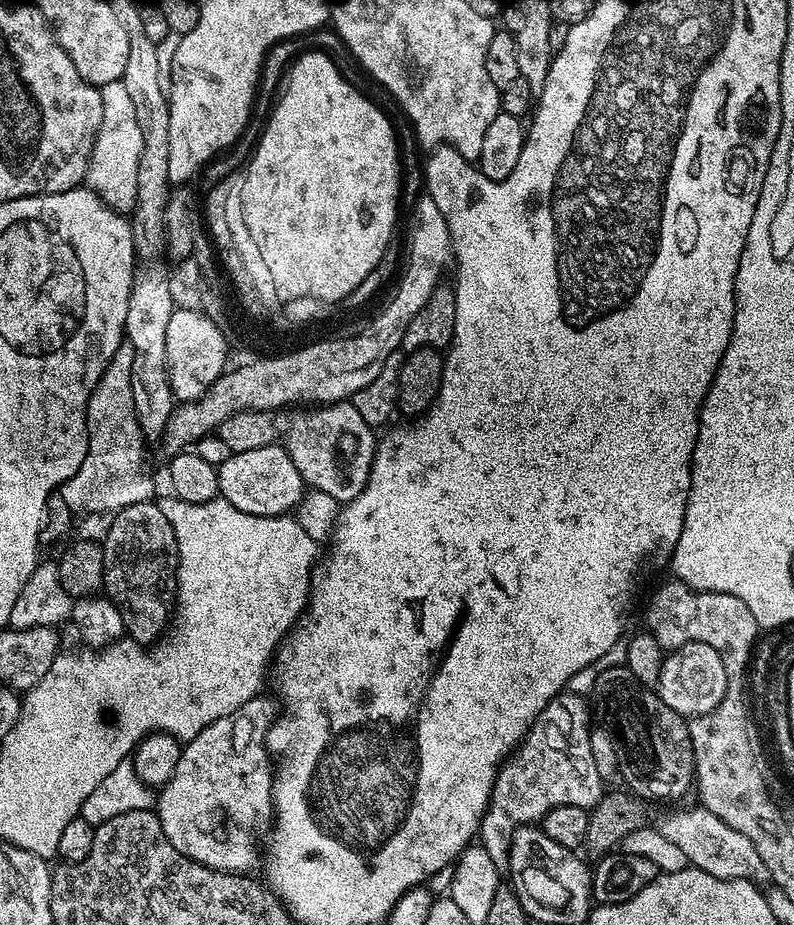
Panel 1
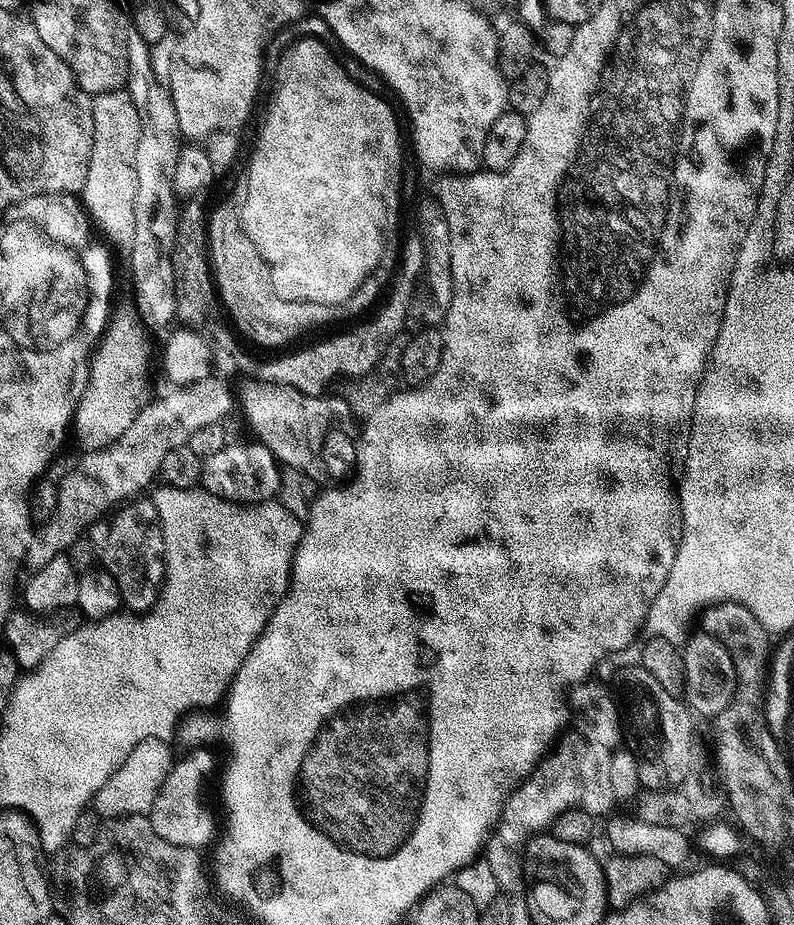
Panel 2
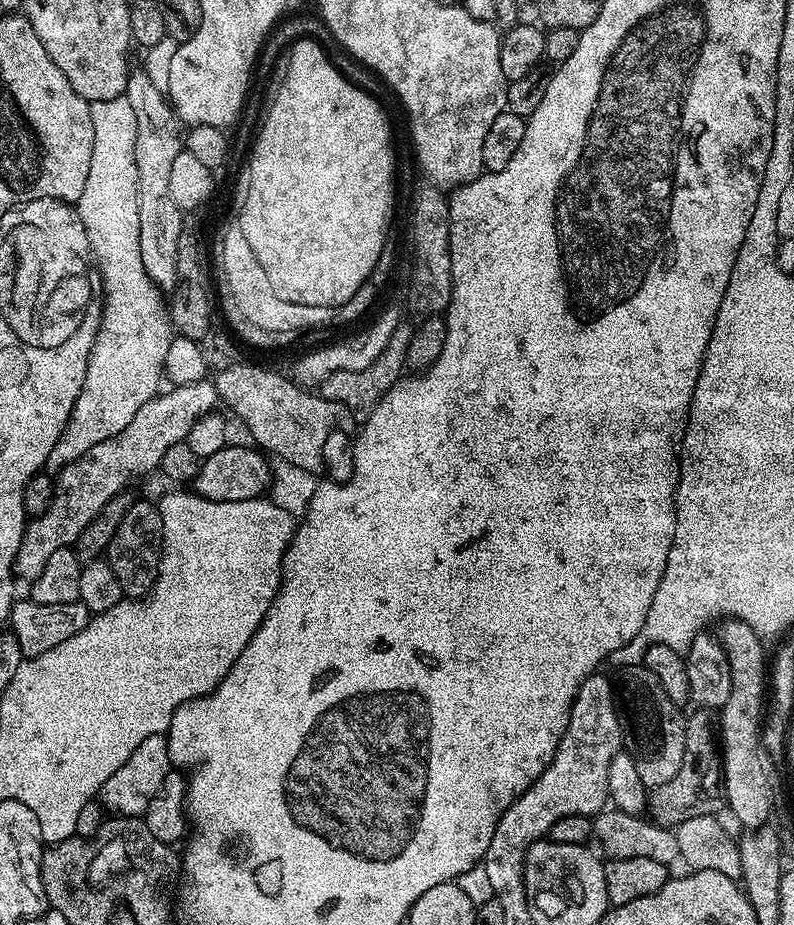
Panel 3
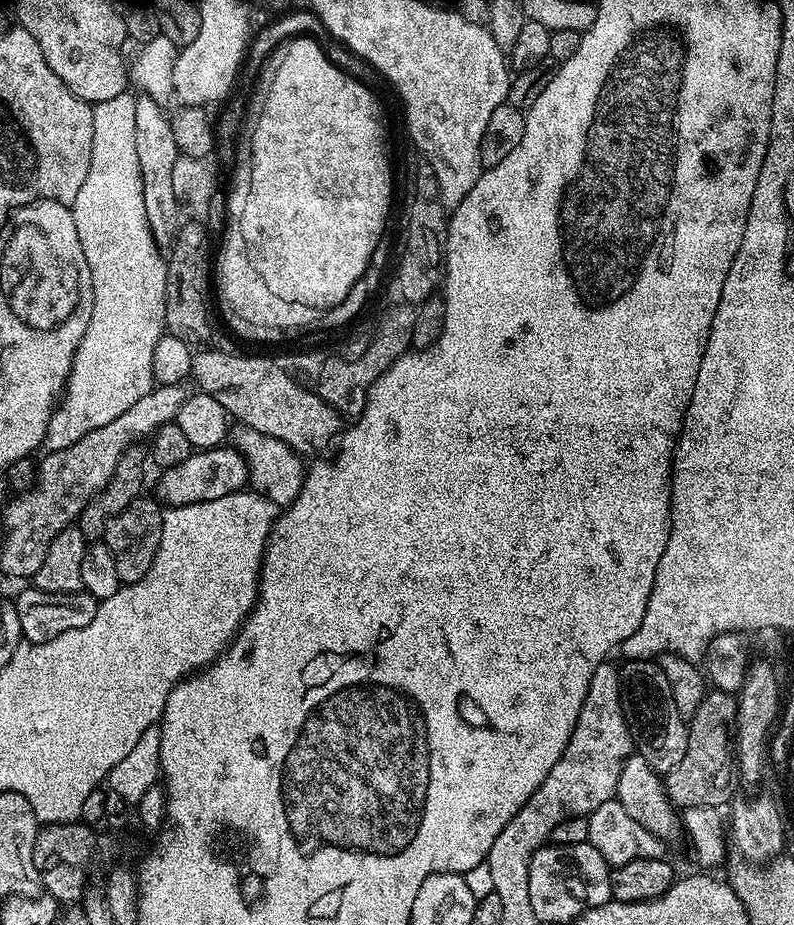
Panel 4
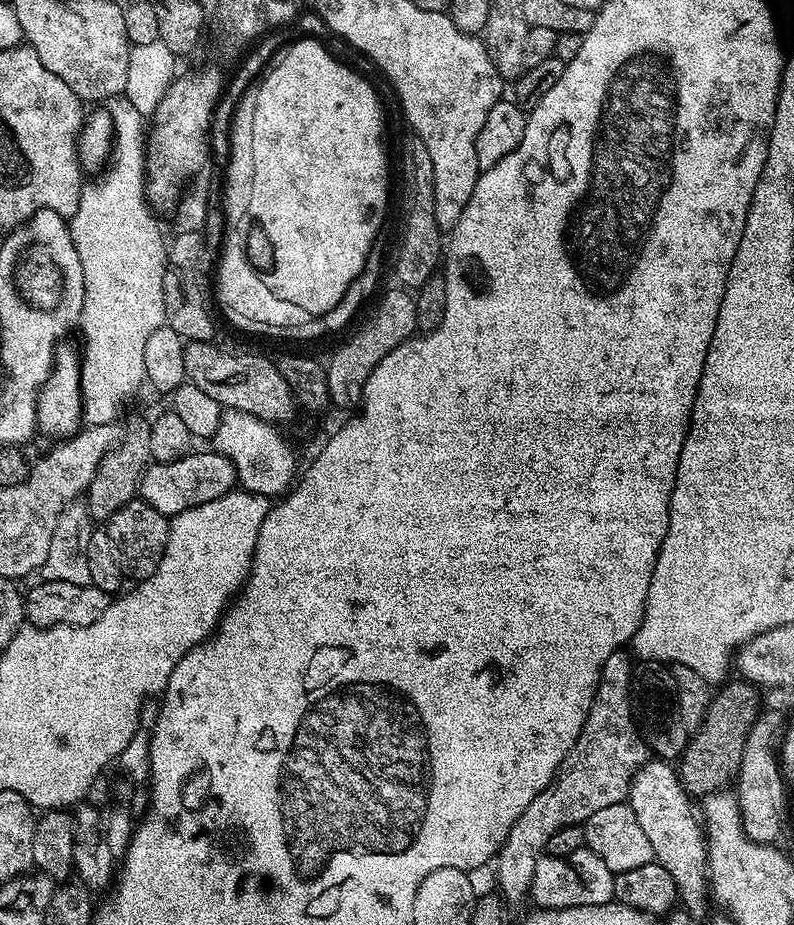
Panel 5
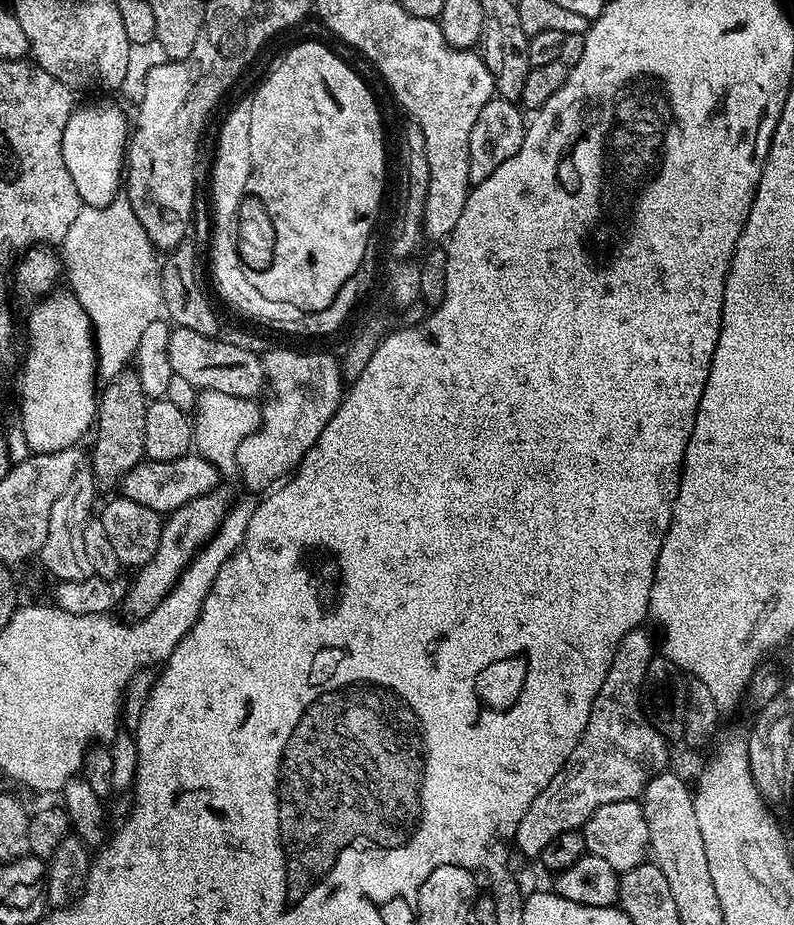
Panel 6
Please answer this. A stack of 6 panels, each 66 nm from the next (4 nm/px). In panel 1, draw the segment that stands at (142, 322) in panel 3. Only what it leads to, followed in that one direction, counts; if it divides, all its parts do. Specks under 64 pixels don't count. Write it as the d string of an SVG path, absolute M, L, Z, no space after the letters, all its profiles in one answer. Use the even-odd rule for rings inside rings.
M115 80L100 88L102 98L101 122L96 131L94 150L90 154L87 187L91 188L110 208L124 214L136 207L138 190L138 162L142 156L142 126L138 126L138 114L123 80ZM126 342L122 343L88 399L88 456L84 459L82 471L58 489L58 496L64 499L63 507L69 508L73 514L115 514L126 506L146 504L153 499L152 480L144 476L140 456L136 453L136 443L141 443L142 437L134 414L133 370L134 350Z

